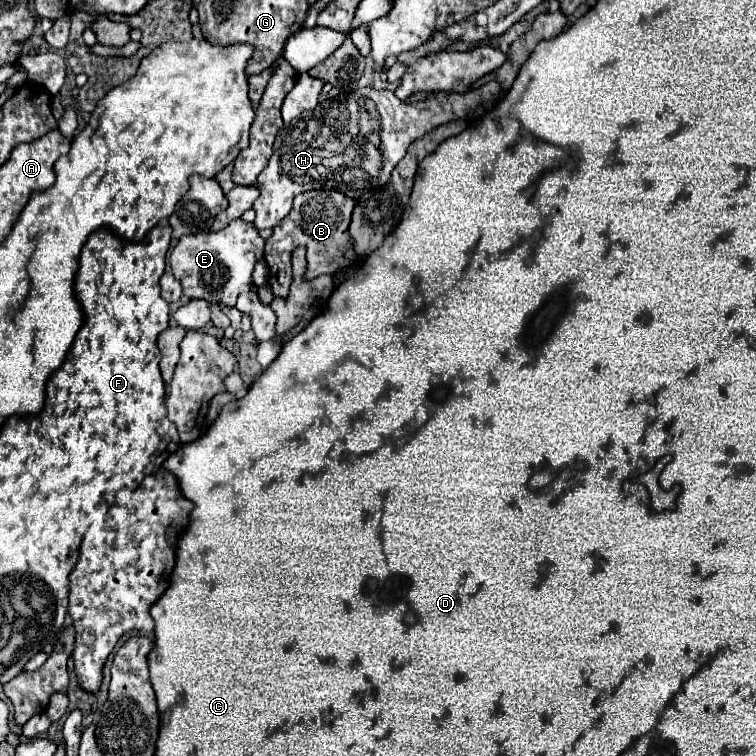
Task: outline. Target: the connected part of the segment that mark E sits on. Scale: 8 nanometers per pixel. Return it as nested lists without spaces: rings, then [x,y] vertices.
[[[236,219],[226,229],[216,233],[184,235],[172,249],[170,265],[188,299],[204,299],[208,303],[224,303],[232,307],[236,305],[238,293],[252,289],[250,275],[256,259],[260,259],[262,253],[264,239],[258,235],[258,229],[244,219]]]

